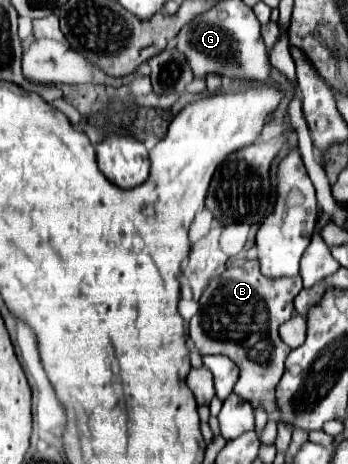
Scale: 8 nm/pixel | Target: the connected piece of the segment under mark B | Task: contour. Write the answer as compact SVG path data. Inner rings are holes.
M247 261L241 267L225 269L213 279L199 299L199 311L189 321L189 339L199 347L201 355L223 353L241 369L235 393L247 399L253 407L265 407L269 417L277 417L275 387L283 377L285 359L291 347L277 333L279 325L293 317L293 299L303 289L301 277L269 279L261 273L259 261Z

